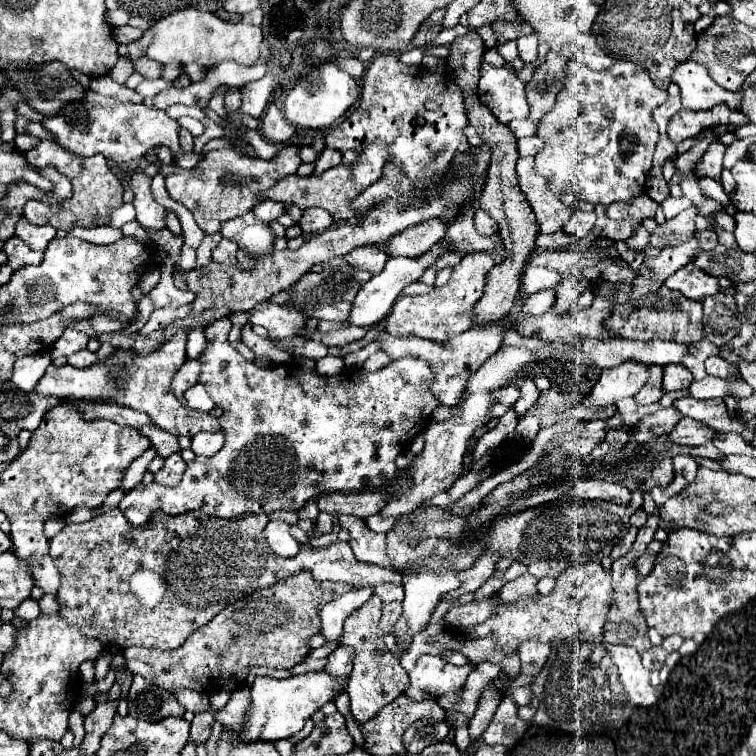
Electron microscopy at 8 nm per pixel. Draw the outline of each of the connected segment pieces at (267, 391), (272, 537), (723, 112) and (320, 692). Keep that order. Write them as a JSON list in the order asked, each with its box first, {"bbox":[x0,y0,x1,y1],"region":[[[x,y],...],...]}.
[{"bbox":[118,317,438,527],"region":[[[228,317],[214,319],[206,327],[206,339],[210,345],[198,359],[202,363],[198,381],[206,385],[210,397],[224,409],[218,419],[226,435],[224,447],[212,457],[196,457],[188,463],[182,481],[174,487],[164,487],[152,481],[142,489],[128,491],[118,509],[132,527],[150,525],[156,513],[180,515],[196,509],[222,519],[242,517],[246,513],[268,515],[276,509],[298,511],[304,503],[318,499],[322,493],[378,489],[396,477],[396,457],[408,447],[416,433],[422,433],[430,425],[432,411],[438,407],[438,401],[430,391],[434,375],[426,361],[418,357],[402,357],[390,361],[378,371],[350,367],[334,377],[324,377],[316,371],[302,373],[300,369],[290,369],[290,365],[258,369],[228,343],[226,335],[230,327],[232,323]]]},{"bbox":[264,521,300,557],"region":[[[270,521],[264,529],[270,549],[280,557],[294,557],[300,551],[300,543],[290,535],[290,525],[284,521]]]},{"bbox":[668,105,750,143],"region":[[[718,105],[714,109],[708,111],[688,111],[682,109],[678,111],[668,125],[668,137],[672,143],[682,143],[686,139],[696,137],[702,127],[716,127],[716,125],[748,125],[750,121],[746,121],[746,117],[742,117],[742,113],[738,111],[730,111],[724,105]]]},{"bbox":[228,673,336,745],"region":[[[304,673],[288,679],[272,679],[272,677],[256,677],[250,685],[250,707],[246,711],[246,723],[236,729],[228,729],[234,733],[234,745],[246,745],[254,741],[280,741],[288,739],[304,727],[304,721],[312,717],[324,703],[334,699],[336,681],[328,673]]]}]

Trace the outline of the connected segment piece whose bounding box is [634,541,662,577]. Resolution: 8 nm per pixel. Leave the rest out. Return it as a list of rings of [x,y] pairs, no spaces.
[[[656,541],[656,549],[650,547],[646,555],[640,555],[640,557],[634,561],[634,567],[636,567],[638,575],[644,575],[644,577],[646,577],[646,575],[652,571],[652,565],[654,565],[654,553],[658,553],[660,547],[662,547],[662,543]]]

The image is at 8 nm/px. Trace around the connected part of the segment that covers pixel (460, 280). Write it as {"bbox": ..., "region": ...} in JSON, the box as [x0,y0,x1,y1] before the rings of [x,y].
{"bbox":[386,253,494,343],"region":[[[486,253],[466,255],[454,269],[444,287],[436,287],[432,293],[408,297],[400,295],[386,317],[386,331],[394,337],[422,337],[438,343],[446,343],[466,329],[474,327],[474,305],[480,301],[486,285],[486,275],[494,267],[494,259]]]}

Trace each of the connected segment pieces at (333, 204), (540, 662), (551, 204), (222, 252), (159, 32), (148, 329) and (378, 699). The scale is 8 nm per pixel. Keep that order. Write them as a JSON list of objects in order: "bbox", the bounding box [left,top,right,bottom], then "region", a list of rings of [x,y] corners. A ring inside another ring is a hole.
[{"bbox":[264,145,390,221],"region":[[[368,145],[358,161],[354,161],[352,165],[338,165],[332,167],[330,171],[314,177],[298,177],[298,175],[288,175],[286,179],[278,181],[272,189],[268,189],[264,193],[264,197],[272,199],[272,201],[280,201],[280,203],[294,203],[300,209],[310,209],[310,207],[322,207],[326,209],[336,221],[350,221],[356,217],[356,211],[352,209],[352,201],[372,183],[376,183],[382,177],[382,169],[386,165],[386,161],[390,161],[390,153],[384,149],[384,145]]]},{"bbox":[518,641,550,675],"region":[[[524,641],[518,647],[518,657],[522,661],[522,673],[524,675],[538,675],[540,669],[544,667],[546,659],[550,655],[550,645],[540,643],[540,641]]]},{"bbox":[516,157,572,233],"region":[[[520,157],[516,163],[518,183],[526,195],[542,233],[554,233],[570,219],[572,209],[560,201],[560,195],[548,189],[548,181],[534,171],[534,157]]]},{"bbox":[212,239,238,263],"region":[[[222,239],[214,251],[212,251],[212,259],[218,261],[218,263],[236,263],[236,251],[238,251],[238,245],[236,241],[230,241],[230,239]]]},{"bbox":[146,9,262,67],"region":[[[182,9],[162,17],[154,27],[154,39],[146,49],[146,55],[158,63],[178,61],[182,65],[198,63],[202,67],[212,67],[222,61],[236,61],[242,65],[254,65],[260,59],[260,43],[262,31],[260,27],[246,23],[228,23],[212,13],[204,13],[198,9]]]},{"bbox":[140,305,190,335],"region":[[[182,305],[182,307],[174,307],[174,309],[154,309],[150,319],[146,321],[146,325],[140,329],[140,333],[150,335],[156,329],[162,329],[170,323],[174,323],[176,319],[182,319],[190,313],[190,305]]]},{"bbox":[342,595,408,723],"region":[[[372,595],[372,599],[364,607],[360,607],[354,615],[346,619],[342,633],[342,645],[354,649],[354,669],[348,679],[346,693],[350,697],[352,717],[358,723],[372,719],[384,705],[392,703],[400,693],[404,693],[408,685],[408,673],[400,667],[398,657],[394,657],[384,645],[384,633],[378,627],[380,607],[382,607],[380,597]]]}]

